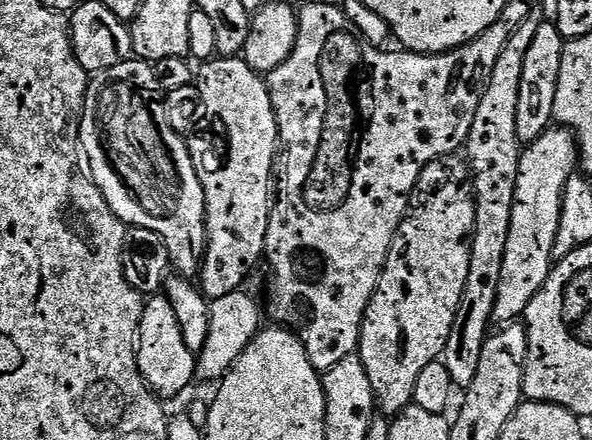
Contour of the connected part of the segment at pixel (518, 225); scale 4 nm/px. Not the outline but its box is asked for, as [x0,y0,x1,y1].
[493,128,576,324]

